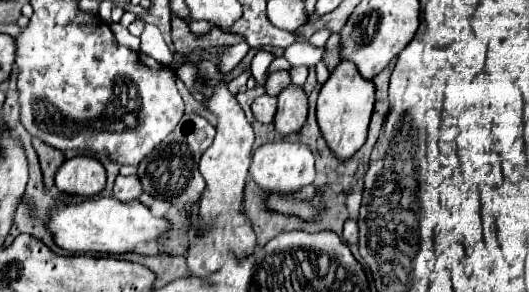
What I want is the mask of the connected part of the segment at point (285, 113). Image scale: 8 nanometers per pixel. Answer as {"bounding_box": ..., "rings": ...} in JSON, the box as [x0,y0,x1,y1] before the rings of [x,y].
{"bounding_box":[273,85,307,135],"rings":[[[289,85],[279,93],[279,105],[273,119],[275,131],[281,135],[297,133],[307,119],[307,95],[301,87]]]}

